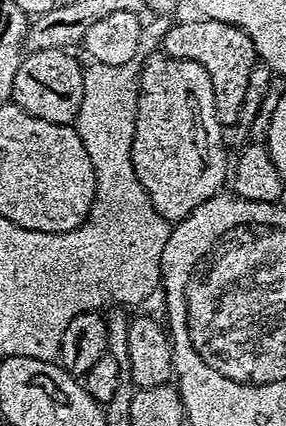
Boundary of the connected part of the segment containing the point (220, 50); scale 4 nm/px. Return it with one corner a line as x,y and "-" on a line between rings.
196,20
181,21
178,25
171,26
165,33
163,52
166,57
199,63
199,67
203,67
203,71
211,75
217,118
222,127
229,127
237,120
242,120
248,84
253,71
258,68
259,58
253,46
253,40
239,27
222,21

